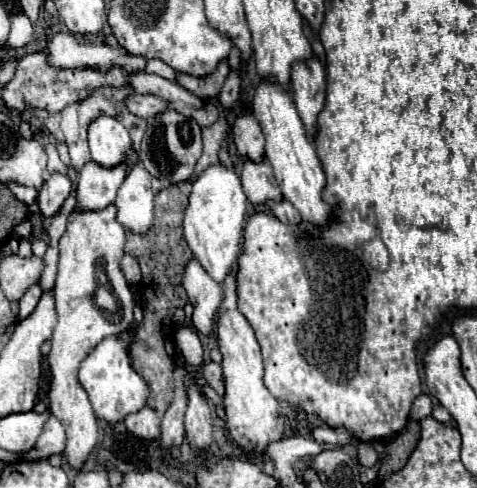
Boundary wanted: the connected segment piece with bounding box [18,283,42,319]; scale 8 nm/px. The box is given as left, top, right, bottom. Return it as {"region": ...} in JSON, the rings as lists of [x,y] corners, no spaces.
{"region":[[[34,283],[34,285],[30,285],[28,289],[26,289],[26,293],[22,295],[22,299],[20,299],[20,319],[26,319],[32,311],[34,311],[34,307],[36,307],[36,303],[40,301],[40,295],[42,295],[42,289],[40,289],[40,285],[38,283]]]}

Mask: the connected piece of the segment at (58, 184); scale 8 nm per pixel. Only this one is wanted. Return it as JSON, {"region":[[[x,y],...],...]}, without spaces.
{"region":[[[52,173],[46,179],[46,183],[42,185],[40,197],[38,197],[38,207],[40,207],[42,215],[44,217],[54,217],[72,191],[74,191],[74,185],[72,185],[68,175]]]}

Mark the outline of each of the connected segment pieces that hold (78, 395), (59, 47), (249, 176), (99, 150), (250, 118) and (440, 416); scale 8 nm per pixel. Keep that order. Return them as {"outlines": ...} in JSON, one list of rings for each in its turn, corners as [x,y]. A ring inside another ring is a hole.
{"outlines":[[[[108,205],[102,211],[88,211],[88,213],[72,213],[68,217],[68,227],[66,233],[60,239],[60,263],[58,263],[58,277],[56,277],[56,311],[58,311],[58,323],[54,327],[54,335],[52,335],[52,349],[48,353],[48,363],[50,363],[50,373],[52,373],[52,383],[50,383],[50,393],[48,393],[48,407],[54,413],[54,417],[60,419],[60,423],[66,429],[66,449],[64,455],[68,459],[68,463],[74,469],[80,469],[84,465],[84,461],[88,459],[90,451],[94,449],[96,441],[98,441],[98,423],[96,423],[96,415],[92,411],[92,405],[88,401],[86,391],[82,389],[80,381],[78,381],[78,367],[84,361],[84,357],[106,337],[118,335],[122,331],[126,331],[132,321],[134,321],[134,297],[130,291],[130,285],[126,281],[126,277],[122,275],[120,269],[120,259],[124,255],[124,229],[122,225],[116,221],[116,207]],[[102,265],[106,277],[112,283],[112,293],[118,299],[118,311],[116,315],[112,315],[110,311],[104,311],[96,305],[94,301],[94,293],[98,289],[98,279],[96,279],[96,267]]],[[[58,33],[48,41],[48,61],[54,67],[96,67],[110,69],[112,65],[124,67],[128,73],[142,71],[146,59],[130,55],[122,47],[80,43],[72,33]]],[[[264,159],[262,163],[246,161],[242,169],[242,187],[250,203],[266,203],[266,201],[282,201],[282,191],[274,179],[270,163]]],[[[100,115],[90,123],[88,141],[92,161],[106,169],[124,163],[132,151],[132,141],[126,127],[118,119],[108,115]]],[[[240,115],[232,125],[232,133],[242,157],[264,159],[264,135],[254,115]]],[[[440,403],[434,405],[434,409],[432,409],[432,417],[434,417],[436,421],[440,421],[440,423],[451,423],[453,427],[457,428],[457,424],[454,419],[450,417],[450,413],[448,413]]]]}

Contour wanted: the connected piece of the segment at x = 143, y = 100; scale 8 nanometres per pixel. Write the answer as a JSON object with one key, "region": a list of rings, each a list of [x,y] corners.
{"region":[[[132,93],[130,99],[126,99],[126,107],[130,107],[130,111],[134,111],[134,115],[138,117],[154,117],[166,109],[166,103],[156,95]]]}

